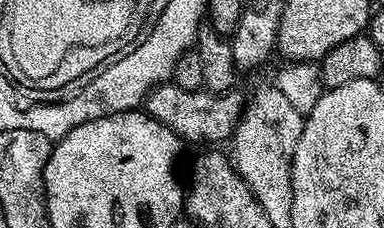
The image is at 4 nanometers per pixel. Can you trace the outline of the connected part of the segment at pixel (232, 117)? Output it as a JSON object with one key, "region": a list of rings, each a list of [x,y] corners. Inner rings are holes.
{"region":[[[172,82],[161,83],[147,93],[143,100],[143,108],[147,114],[171,128],[184,141],[205,140],[209,142],[207,144],[217,144],[223,137],[225,140],[232,137],[237,122],[244,113],[247,96],[245,92],[237,91],[216,94],[202,89],[181,89]]]}

